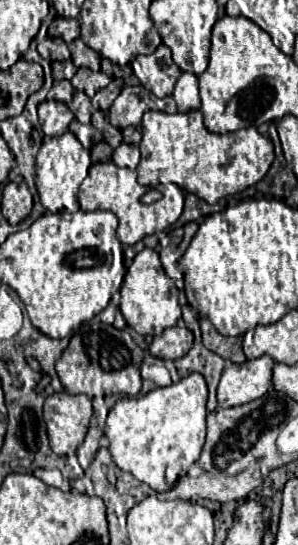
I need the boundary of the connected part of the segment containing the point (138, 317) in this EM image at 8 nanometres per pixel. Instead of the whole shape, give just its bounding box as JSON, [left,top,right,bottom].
[121,248,181,336]

